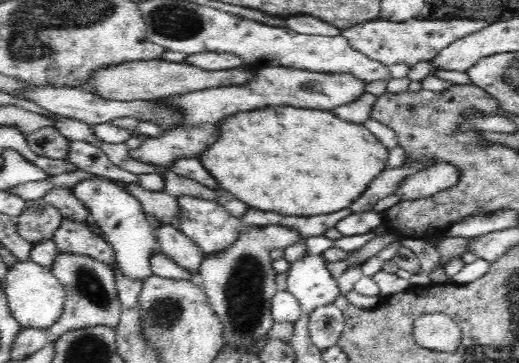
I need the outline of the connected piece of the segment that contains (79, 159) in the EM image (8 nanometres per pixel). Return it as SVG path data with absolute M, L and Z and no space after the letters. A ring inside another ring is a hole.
M67 140L69 140L69 155L66 159L75 164L78 169L121 183L139 183L139 176L114 165L108 155L103 153L99 147L86 141Z

